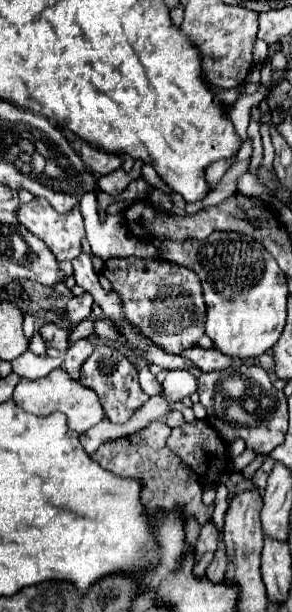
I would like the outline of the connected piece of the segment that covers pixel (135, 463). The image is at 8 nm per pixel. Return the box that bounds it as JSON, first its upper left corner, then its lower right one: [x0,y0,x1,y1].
[91,422,213,526]

